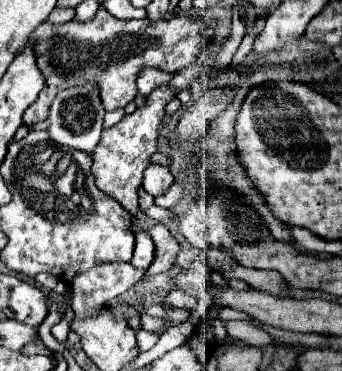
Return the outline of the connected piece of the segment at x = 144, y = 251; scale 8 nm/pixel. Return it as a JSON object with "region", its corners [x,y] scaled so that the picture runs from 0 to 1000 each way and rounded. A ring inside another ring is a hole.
{"region":[[[406,625],[395,642],[401,642],[401,658],[395,658],[395,679],[389,679],[383,712],[395,722],[430,728],[447,712],[447,701],[453,701],[453,658],[424,625]]]}

